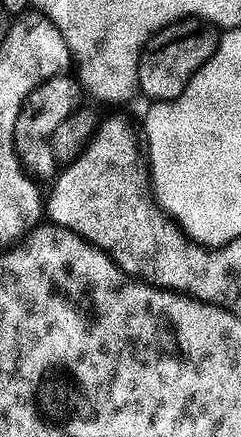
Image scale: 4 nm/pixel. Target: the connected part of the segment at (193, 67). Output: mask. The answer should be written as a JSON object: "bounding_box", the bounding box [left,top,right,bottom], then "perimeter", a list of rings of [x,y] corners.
{"bounding_box":[138,19,220,102],"perimeter":[[[181,19],[173,25],[158,30],[149,39],[138,59],[139,92],[145,93],[149,102],[172,101],[190,83],[190,79],[214,55],[216,45],[220,42],[220,33],[215,25],[204,19]]]}

